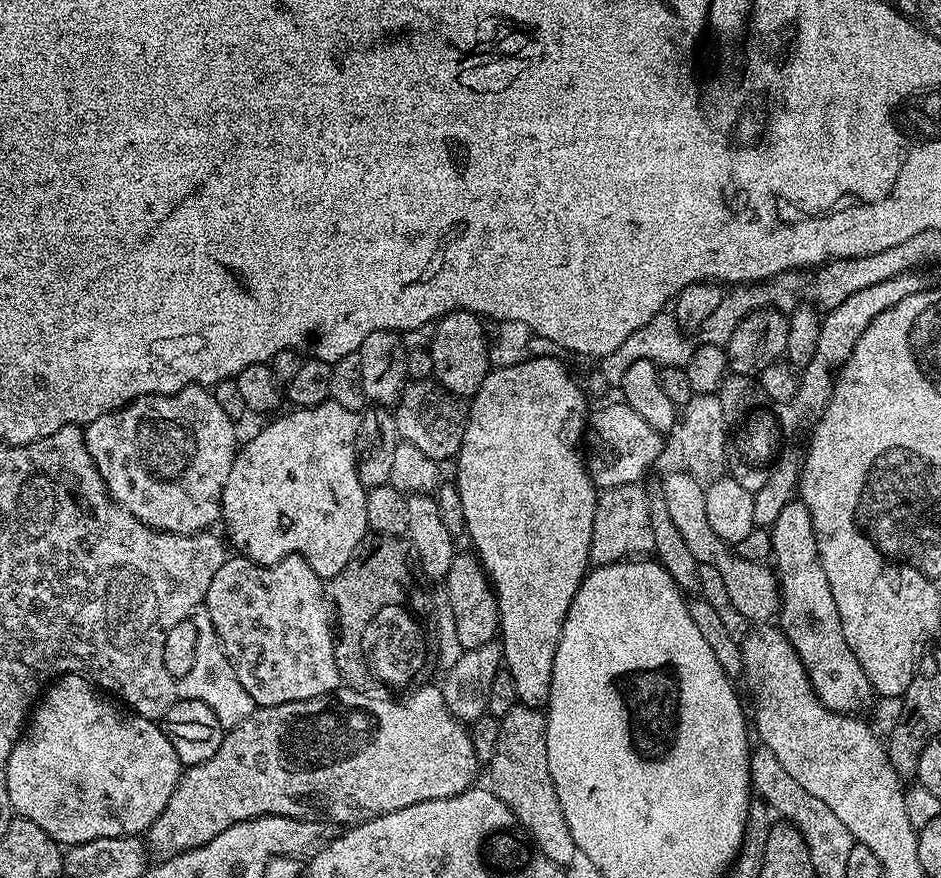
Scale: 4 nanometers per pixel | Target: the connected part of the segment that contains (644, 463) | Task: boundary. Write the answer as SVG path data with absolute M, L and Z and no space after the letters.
M617 402L608 404L600 413L593 415L586 432L586 444L592 447L586 456L588 472L597 489L640 484L648 467L660 456L665 437L650 422L645 422L629 404Z

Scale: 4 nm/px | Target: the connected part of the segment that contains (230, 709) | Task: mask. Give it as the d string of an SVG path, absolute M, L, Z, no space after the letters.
M204 610L193 615L191 622L196 627L194 663L191 670L176 682L176 694L181 700L206 702L206 706L214 710L218 722L227 730L250 718L250 714L256 711L258 705L254 702L254 698L250 698L250 694L246 694L242 682L238 682L238 674L234 674L234 666L230 666L230 658L226 658L222 650L220 639L214 630L214 622L210 622L208 611Z

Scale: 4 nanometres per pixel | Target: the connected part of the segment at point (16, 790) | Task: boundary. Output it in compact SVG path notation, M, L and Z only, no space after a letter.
M65 674L53 679L39 697L3 771L13 813L34 822L34 826L42 826L57 844L71 846L92 842L94 838L139 837L147 833L158 814L166 810L170 794L180 785L182 765L170 738L157 721L125 710L101 694L87 676Z

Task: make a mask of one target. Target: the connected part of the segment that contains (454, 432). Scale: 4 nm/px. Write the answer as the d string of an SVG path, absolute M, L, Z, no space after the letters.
M435 379L412 380L404 386L393 416L399 437L437 462L453 459L460 450L467 420L467 405L459 396L447 392Z

